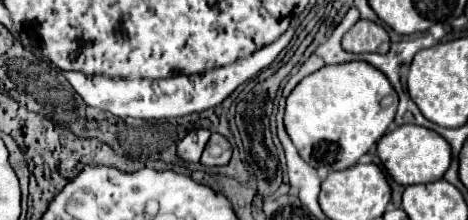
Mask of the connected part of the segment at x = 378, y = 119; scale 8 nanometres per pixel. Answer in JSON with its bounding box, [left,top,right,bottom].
[283,62,397,170]

